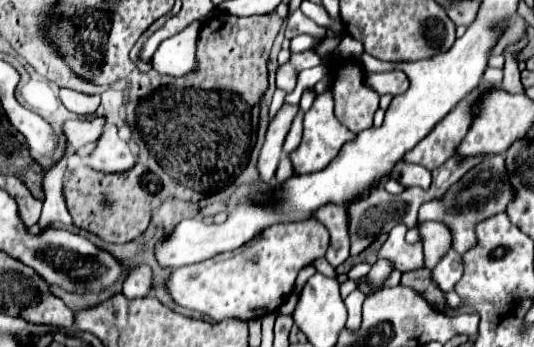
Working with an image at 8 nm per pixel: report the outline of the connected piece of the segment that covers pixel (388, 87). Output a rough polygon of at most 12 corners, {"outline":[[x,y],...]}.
{"outline":[[403,70],[367,74],[379,94],[401,96],[409,88]]}

